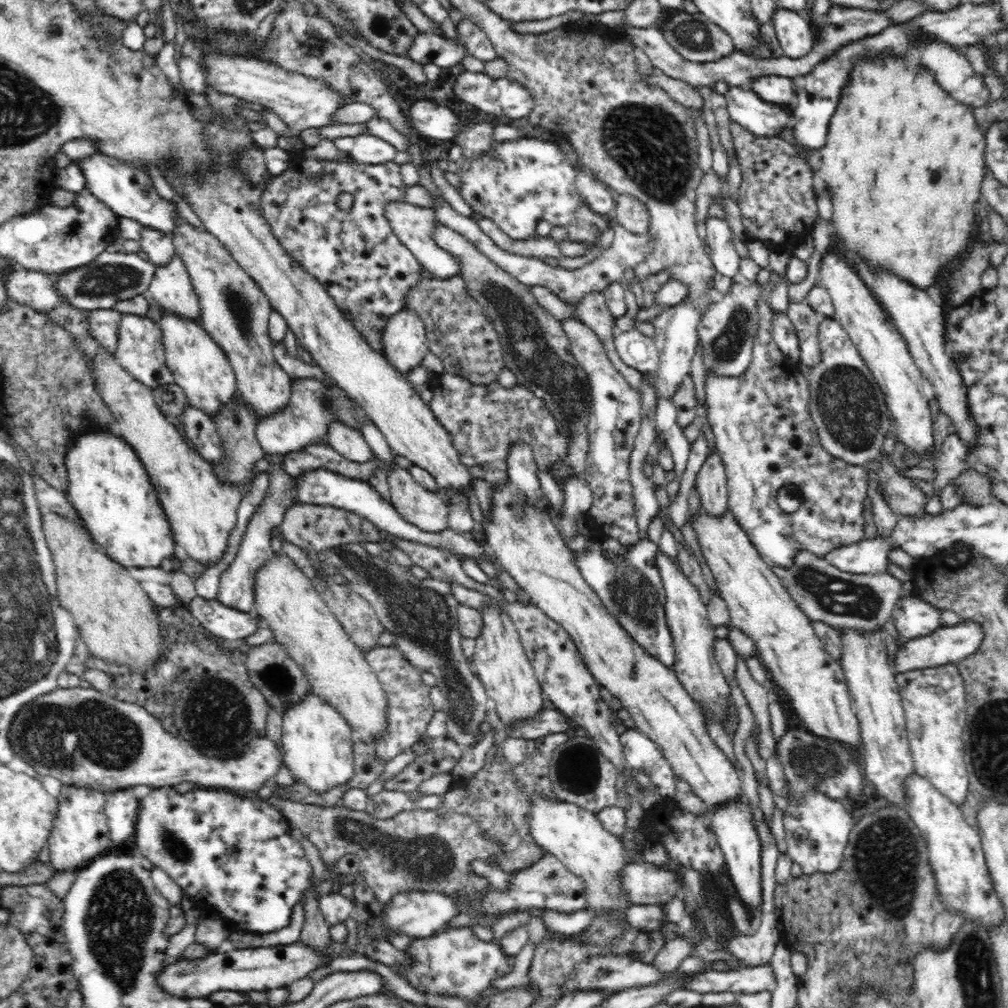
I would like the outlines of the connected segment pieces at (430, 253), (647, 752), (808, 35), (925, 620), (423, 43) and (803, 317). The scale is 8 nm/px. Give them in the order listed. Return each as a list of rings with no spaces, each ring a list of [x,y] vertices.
[[[406,201],[388,202],[384,214],[390,223],[390,227],[392,227],[392,231],[396,233],[396,237],[412,251],[412,255],[420,261],[427,273],[442,279],[448,277],[455,278],[457,275],[460,275],[462,265],[460,265],[458,257],[454,257],[452,253],[442,249],[442,247],[438,247],[436,245],[437,242],[434,242],[434,226],[436,226],[438,219],[436,219],[436,213],[432,209],[422,208]]]
[[[627,728],[620,734],[619,739],[625,756],[625,765],[652,775],[650,783],[663,800],[674,800],[676,794],[674,771],[662,752],[658,750],[658,745],[642,731],[634,728]]]
[[[778,8],[771,22],[782,50],[782,54],[790,58],[800,58],[810,52],[816,29],[804,20],[796,11]]]
[[[917,595],[906,596],[894,605],[891,620],[900,636],[915,639],[928,636],[942,627],[941,612],[937,606]]]
[[[418,33],[408,48],[408,58],[422,65],[436,64],[439,67],[454,66],[466,58],[466,49],[458,36],[455,41],[444,39],[436,33]]]
[[[789,301],[785,312],[792,321],[800,344],[800,362],[812,368],[821,362],[819,326],[825,319],[806,302]]]

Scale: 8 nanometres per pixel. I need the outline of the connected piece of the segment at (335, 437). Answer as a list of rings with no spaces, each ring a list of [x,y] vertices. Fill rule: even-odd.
[[[338,420],[327,426],[327,442],[338,453],[356,463],[376,458],[361,432]]]

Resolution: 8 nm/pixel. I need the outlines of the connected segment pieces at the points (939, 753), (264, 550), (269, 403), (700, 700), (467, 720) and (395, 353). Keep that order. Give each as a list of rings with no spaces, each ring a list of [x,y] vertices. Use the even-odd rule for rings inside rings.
[[[957,664],[898,672],[895,679],[905,712],[915,772],[960,807],[969,792],[969,774],[961,739],[967,718],[965,681]]]
[[[278,454],[268,456],[268,461],[271,462],[271,467],[266,471],[271,477],[269,490],[266,492],[264,499],[247,524],[247,529],[241,537],[236,557],[231,562],[228,569],[220,575],[216,599],[224,606],[238,611],[247,613],[254,611],[255,572],[258,567],[261,567],[274,556],[270,547],[270,532],[276,527],[280,528],[285,512],[292,505],[298,504],[297,500],[295,500],[297,496],[295,496],[295,492],[293,492],[293,490],[296,490],[294,478],[284,471],[283,458],[284,455]]]
[[[178,216],[178,226],[172,235],[174,235],[175,254],[184,261],[194,292],[198,297],[200,323],[229,359],[229,364],[236,376],[237,390],[240,391],[243,402],[246,402],[255,413],[256,420],[281,413],[290,402],[292,378],[278,365],[273,354],[274,345],[269,336],[268,323],[274,308],[269,298],[214,235],[206,230],[196,229],[180,216]]]
[[[660,550],[657,552],[656,566],[665,588],[664,608],[675,648],[675,661],[672,666],[675,675],[698,704],[702,714],[705,711],[709,712],[722,725],[726,720],[727,702],[732,701],[729,699],[731,690],[725,674],[715,659],[713,651],[715,629],[710,623],[707,605],[701,599],[701,589],[694,586],[682,572],[681,567]]]
[[[283,535],[282,552],[294,560],[307,577],[318,579],[320,562],[338,568],[338,577],[349,585],[350,590],[364,597],[375,610],[384,631],[393,636],[395,647],[402,656],[421,672],[430,672],[436,677],[436,685],[441,690],[445,700],[443,711],[446,715],[448,737],[459,746],[469,750],[482,740],[479,726],[486,720],[486,711],[491,708],[486,689],[482,681],[474,673],[469,659],[463,655],[460,640],[461,632],[458,625],[457,598],[450,592],[449,583],[438,579],[426,578],[416,580],[410,571],[408,586],[396,582],[392,572],[386,569],[388,561],[380,555],[369,554],[362,543],[349,543],[323,550],[314,555],[290,544]],[[481,735],[481,738],[478,736]]]
[[[404,306],[397,313],[389,316],[386,329],[383,333],[382,354],[391,367],[400,373],[408,375],[409,371],[422,365],[425,355],[429,352],[429,336],[422,317]]]

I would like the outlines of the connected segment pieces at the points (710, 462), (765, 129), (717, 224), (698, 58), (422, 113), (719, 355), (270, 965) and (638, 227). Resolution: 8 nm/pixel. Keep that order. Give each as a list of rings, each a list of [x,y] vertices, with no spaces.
[[[716,447],[706,455],[694,486],[699,494],[702,510],[706,513],[719,517],[724,511],[728,511],[727,477]]]
[[[729,86],[723,95],[731,120],[760,138],[780,137],[783,128],[792,125],[790,107],[766,102],[748,87]]]
[[[719,212],[708,215],[705,220],[707,235],[704,239],[710,247],[714,268],[724,276],[734,277],[739,272],[740,255],[734,247],[734,233]]]
[[[683,11],[658,28],[668,44],[690,62],[714,62],[736,50],[732,37],[700,12]]]
[[[430,99],[416,100],[407,117],[418,138],[452,140],[462,130],[463,120],[456,113]]]
[[[771,271],[770,281],[767,284],[751,283],[744,286],[732,283],[729,293],[714,298],[709,304],[698,324],[699,343],[703,347],[703,362],[706,372],[714,372],[717,376],[740,376],[748,370],[753,358],[754,336],[758,332],[758,300],[766,301],[772,288],[780,282],[780,275]]]
[[[302,942],[270,948],[235,949],[224,954],[210,954],[198,960],[170,961],[158,973],[157,986],[176,998],[204,998],[218,990],[234,990],[239,993],[248,990],[268,991],[289,987],[322,966],[323,956]]]
[[[625,194],[615,195],[615,201],[618,223],[634,234],[648,231],[650,213],[648,213],[644,203],[638,201],[636,197]]]

